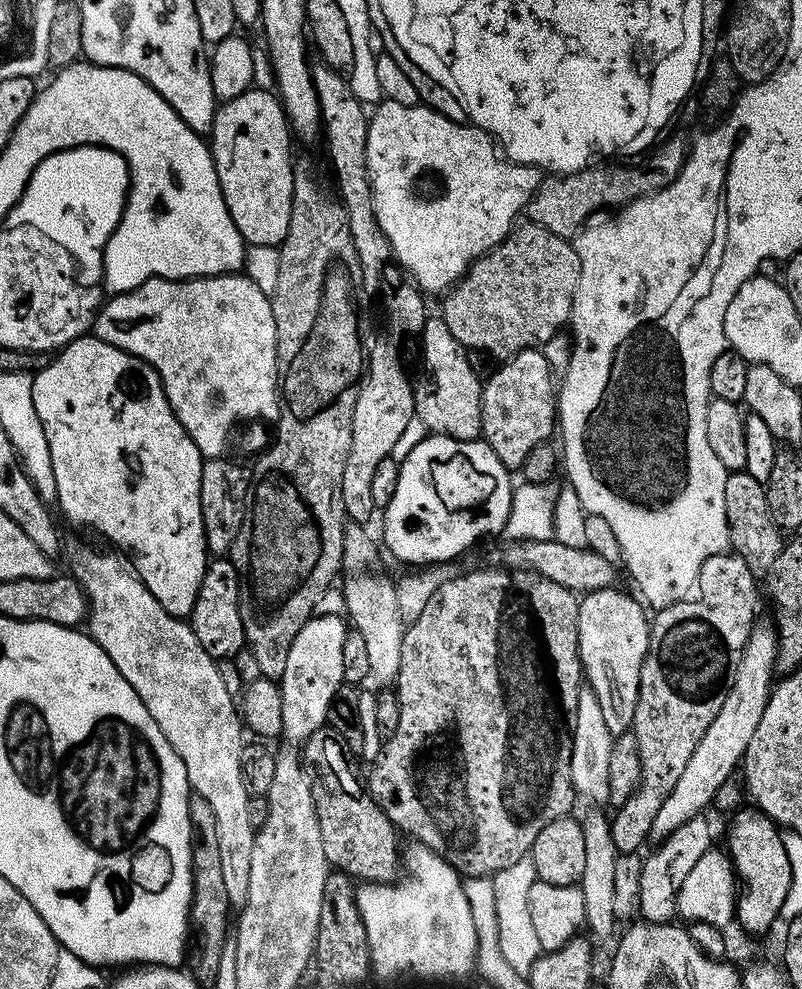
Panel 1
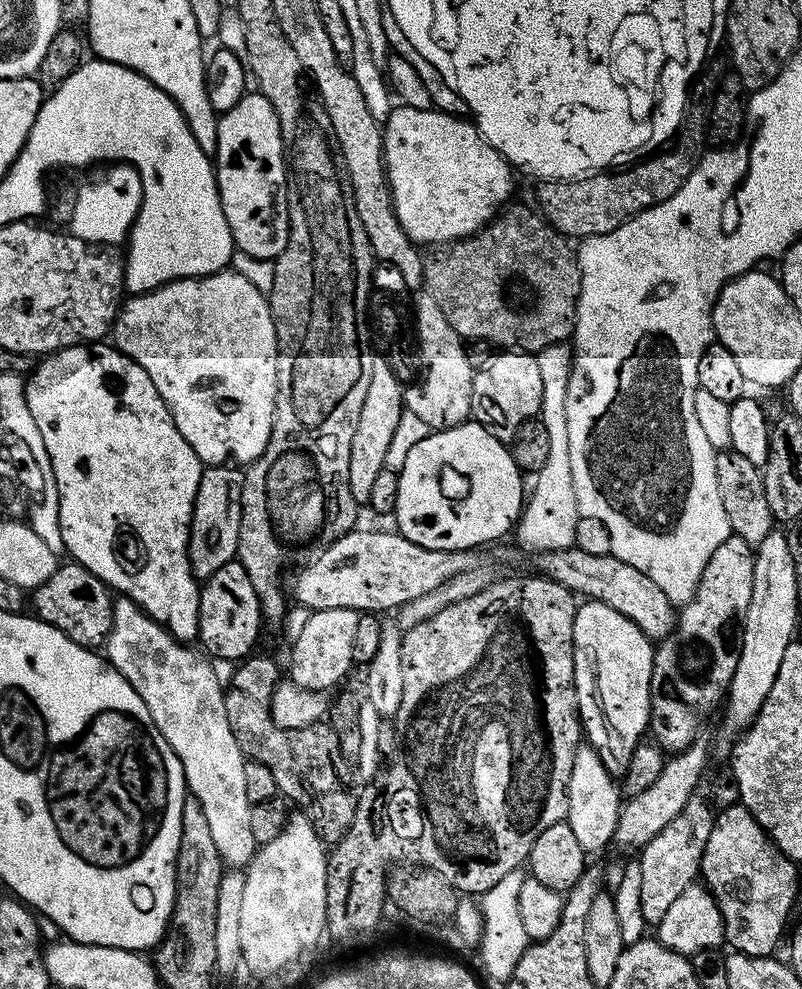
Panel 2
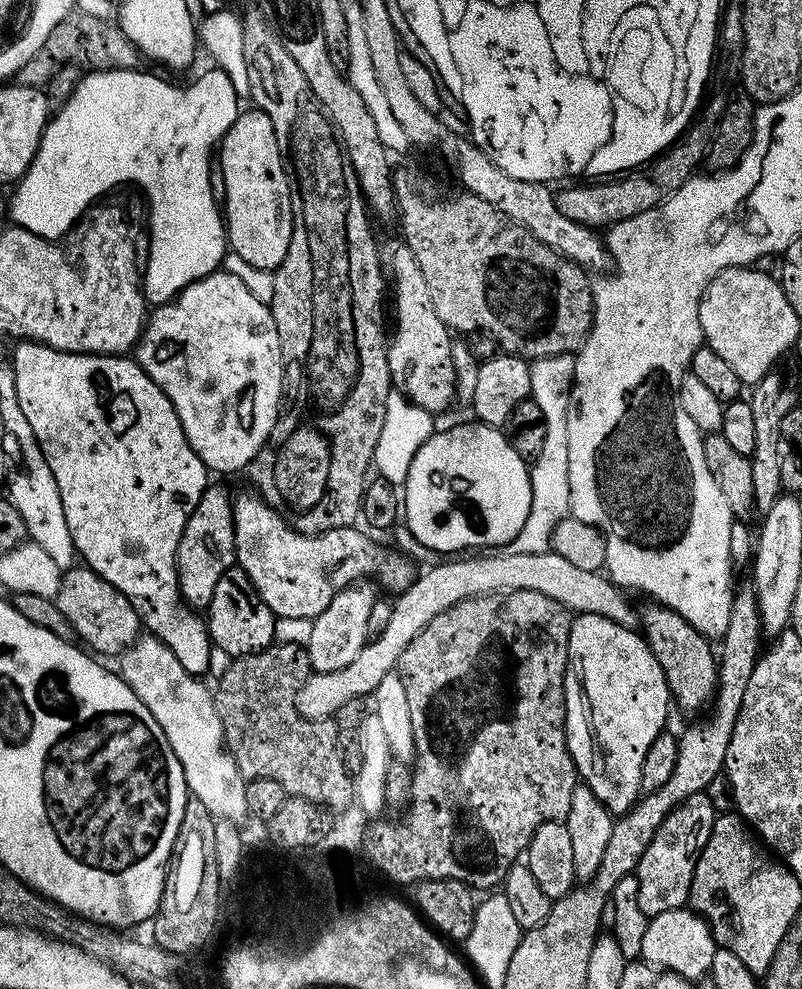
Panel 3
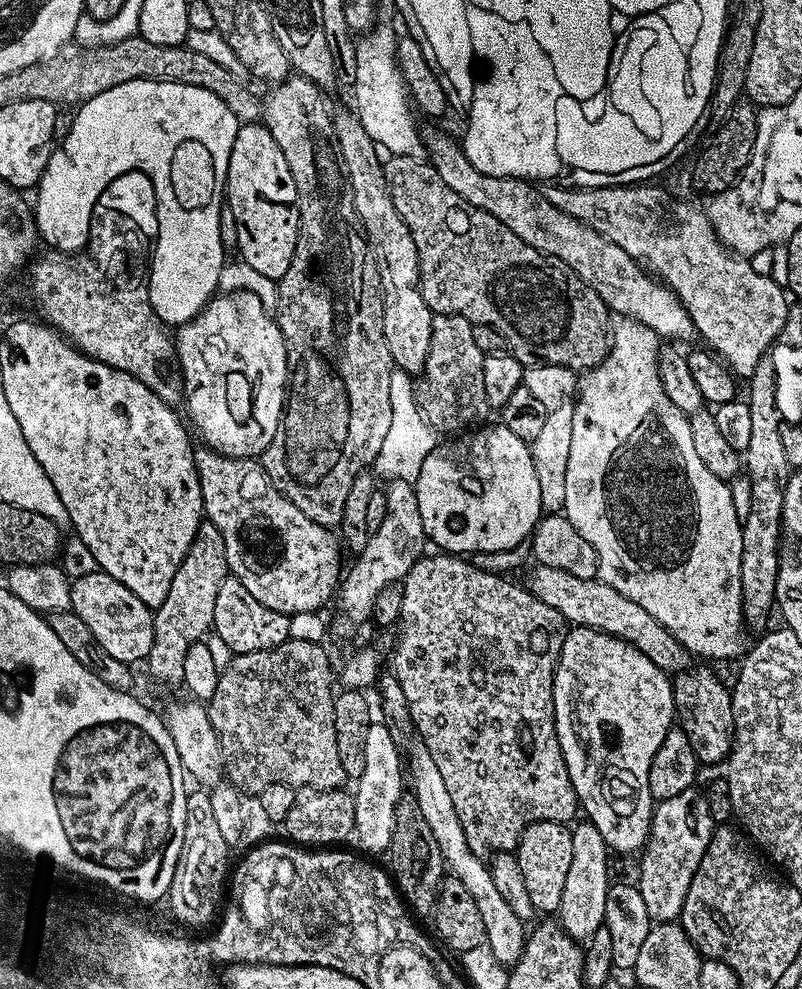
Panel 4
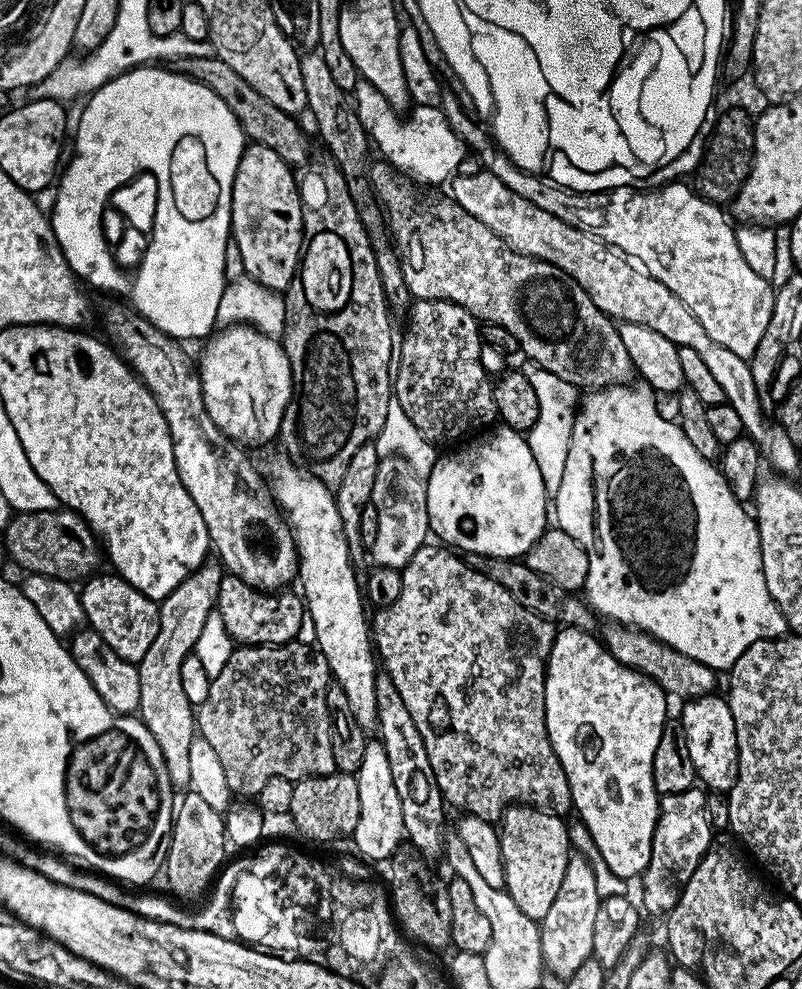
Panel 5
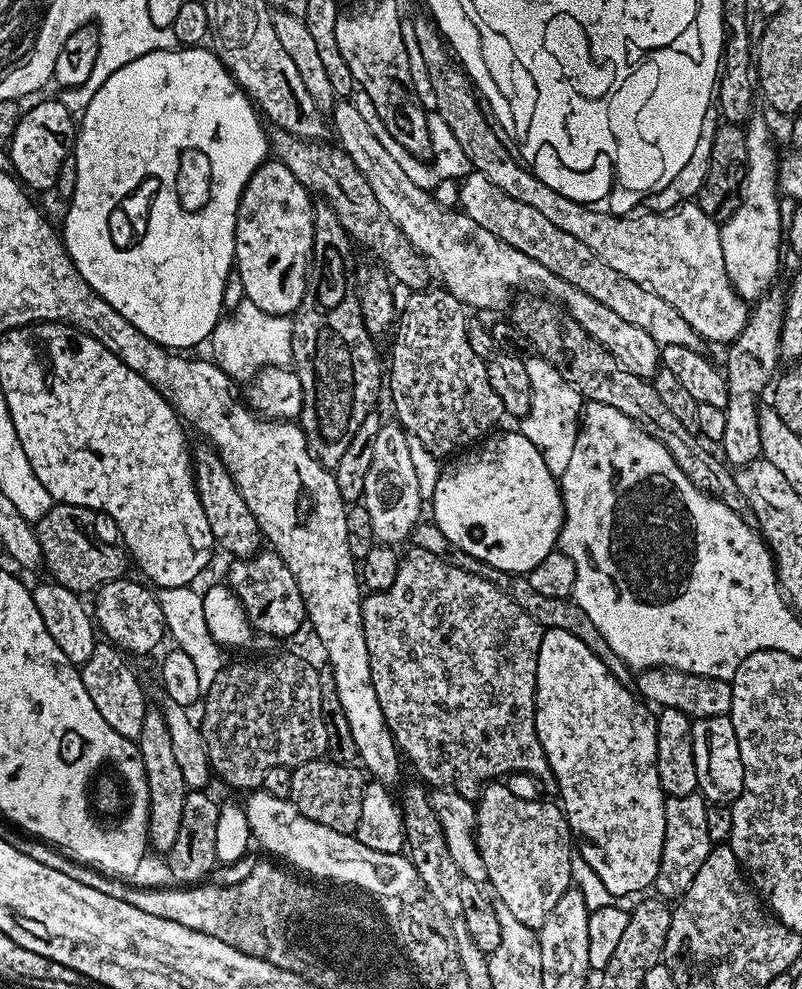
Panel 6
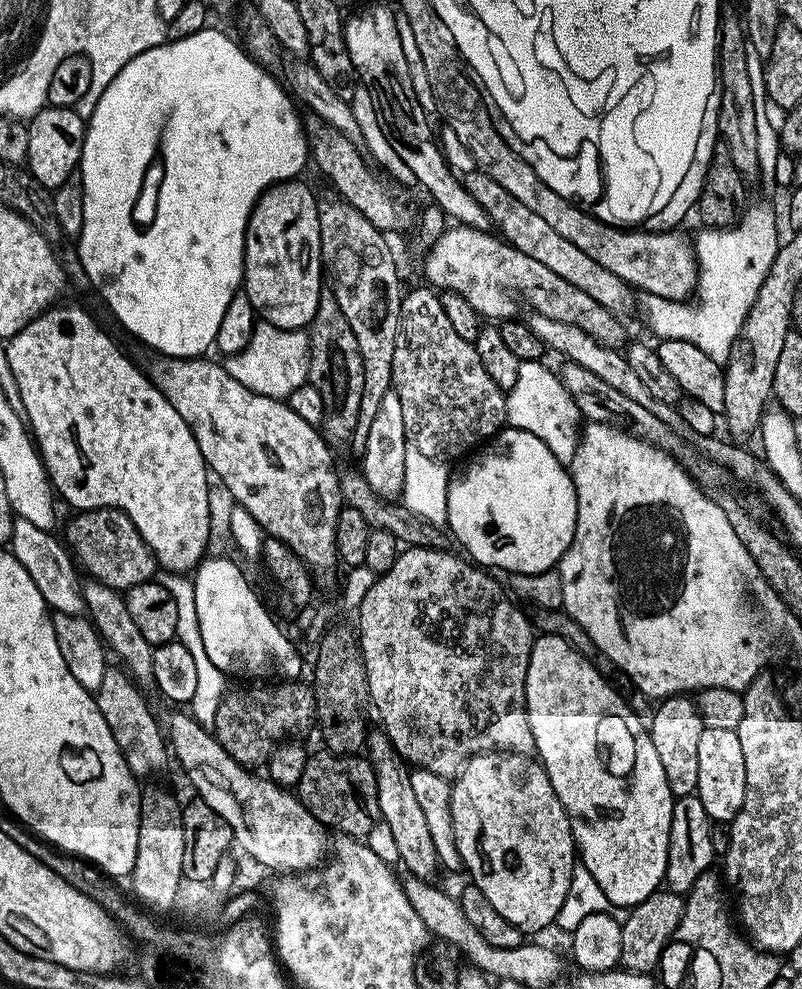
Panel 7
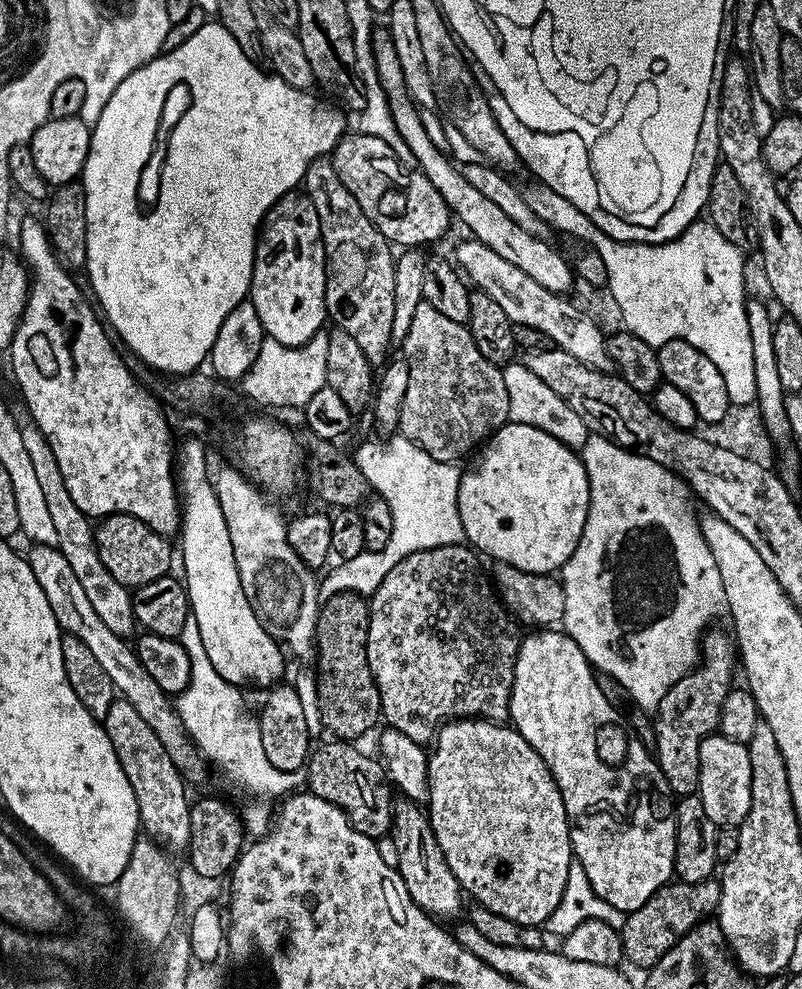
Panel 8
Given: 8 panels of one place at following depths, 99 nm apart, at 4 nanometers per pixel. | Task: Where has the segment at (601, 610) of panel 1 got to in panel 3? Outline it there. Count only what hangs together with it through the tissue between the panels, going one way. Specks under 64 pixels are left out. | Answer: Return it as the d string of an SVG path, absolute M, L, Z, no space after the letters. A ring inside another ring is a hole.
M579 613L570 626L568 669L564 675L564 733L576 775L613 814L629 812L640 799L642 761L650 742L665 731L670 693L658 658L636 628L627 628L598 614Z

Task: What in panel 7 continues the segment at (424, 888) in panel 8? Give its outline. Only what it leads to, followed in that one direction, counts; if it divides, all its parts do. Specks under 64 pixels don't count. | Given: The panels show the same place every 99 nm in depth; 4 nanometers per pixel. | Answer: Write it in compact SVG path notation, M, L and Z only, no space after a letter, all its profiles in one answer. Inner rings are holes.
M383 730L369 731L366 736L366 758L372 763L374 778L378 782L378 806L380 807L380 820L390 830L394 842L398 846L400 864L408 867L411 875L419 880L431 881L432 875L438 869L434 841L430 838L430 829L426 817L414 795L414 786L410 786L412 773L403 756L393 748L388 736Z

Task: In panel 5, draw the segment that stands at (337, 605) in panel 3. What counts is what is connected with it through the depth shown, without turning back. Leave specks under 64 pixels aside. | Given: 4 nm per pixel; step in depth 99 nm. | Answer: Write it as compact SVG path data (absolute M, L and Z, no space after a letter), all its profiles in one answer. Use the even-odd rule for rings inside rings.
M381 459L370 503L378 513L377 535L368 548L371 561L377 567L402 570L410 558L424 547L430 536L425 481L416 476L404 459Z

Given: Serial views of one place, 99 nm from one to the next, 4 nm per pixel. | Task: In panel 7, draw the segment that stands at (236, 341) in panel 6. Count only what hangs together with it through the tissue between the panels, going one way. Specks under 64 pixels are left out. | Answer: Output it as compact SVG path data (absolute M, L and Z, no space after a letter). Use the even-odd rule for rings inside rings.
M257 323L250 342L238 354L223 361L224 368L251 392L277 398L291 397L294 390L308 383L308 332Z

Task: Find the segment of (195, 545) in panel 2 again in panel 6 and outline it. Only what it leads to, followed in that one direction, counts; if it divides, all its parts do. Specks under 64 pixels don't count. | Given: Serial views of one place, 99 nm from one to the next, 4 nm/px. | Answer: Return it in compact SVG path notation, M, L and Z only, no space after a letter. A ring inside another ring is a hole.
M149 710L142 722L142 734L138 741L140 757L146 770L150 790L150 810L148 811L148 843L160 854L166 854L178 838L178 826L182 826L182 806L186 795L186 785L182 778L182 766L174 758L174 746L170 744L170 730L159 710Z

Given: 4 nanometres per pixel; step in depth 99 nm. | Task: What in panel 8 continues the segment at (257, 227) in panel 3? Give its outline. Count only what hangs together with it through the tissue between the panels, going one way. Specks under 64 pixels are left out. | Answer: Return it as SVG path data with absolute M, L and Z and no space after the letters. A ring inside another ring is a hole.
M303 191L287 192L264 217L256 238L250 299L254 310L258 310L265 337L291 348L310 342L310 338L314 338L314 334L326 324L325 290L325 261L318 213Z

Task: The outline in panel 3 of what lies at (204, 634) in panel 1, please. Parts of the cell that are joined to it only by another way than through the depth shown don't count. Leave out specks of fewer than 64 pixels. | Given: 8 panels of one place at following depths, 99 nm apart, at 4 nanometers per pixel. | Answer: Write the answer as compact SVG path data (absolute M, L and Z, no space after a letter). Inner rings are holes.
M239 566L228 568L226 574L218 578L218 586L214 586L214 598L210 598L206 609L208 633L215 647L226 650L226 654L233 658L260 652L274 643L276 620L270 606L262 602L250 578Z

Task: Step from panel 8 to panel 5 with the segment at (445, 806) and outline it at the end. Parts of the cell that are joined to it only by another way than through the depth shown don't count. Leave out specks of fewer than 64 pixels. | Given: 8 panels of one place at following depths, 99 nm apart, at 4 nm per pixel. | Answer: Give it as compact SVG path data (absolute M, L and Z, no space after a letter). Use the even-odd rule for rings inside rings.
M513 806L504 811L500 833L502 866L506 874L503 889L514 898L514 906L537 922L546 918L570 857L569 825L556 813L535 806Z

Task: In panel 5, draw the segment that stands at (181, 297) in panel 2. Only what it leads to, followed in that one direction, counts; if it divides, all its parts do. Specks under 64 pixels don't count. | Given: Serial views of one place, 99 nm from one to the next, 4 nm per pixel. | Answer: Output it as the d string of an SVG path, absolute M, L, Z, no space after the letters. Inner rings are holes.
M246 324L221 327L208 342L204 348L204 357L198 360L198 371L206 414L210 414L214 426L218 426L222 434L226 434L241 446L264 444L267 440L275 441L280 435L286 406L292 401L290 358L286 358L283 343Z

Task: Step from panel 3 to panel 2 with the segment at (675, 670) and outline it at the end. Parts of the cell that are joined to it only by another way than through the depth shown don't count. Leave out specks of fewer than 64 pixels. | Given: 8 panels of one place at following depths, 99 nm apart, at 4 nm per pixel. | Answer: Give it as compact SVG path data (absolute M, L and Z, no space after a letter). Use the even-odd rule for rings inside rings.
M575 546L542 552L535 559L535 571L537 573L547 576L549 580L557 580L577 597L597 600L606 606L614 606L614 610L618 610L620 614L626 614L626 618L630 618L630 622L634 622L638 626L638 630L642 630L642 634L646 634L648 639L653 642L666 639L676 626L677 609L672 600L666 598L666 594L662 594L662 586L658 586L658 582L654 582L654 578L642 574L642 570L634 570L634 566L630 566L630 562L622 562L618 557L611 554L607 556L586 554L586 550Z

